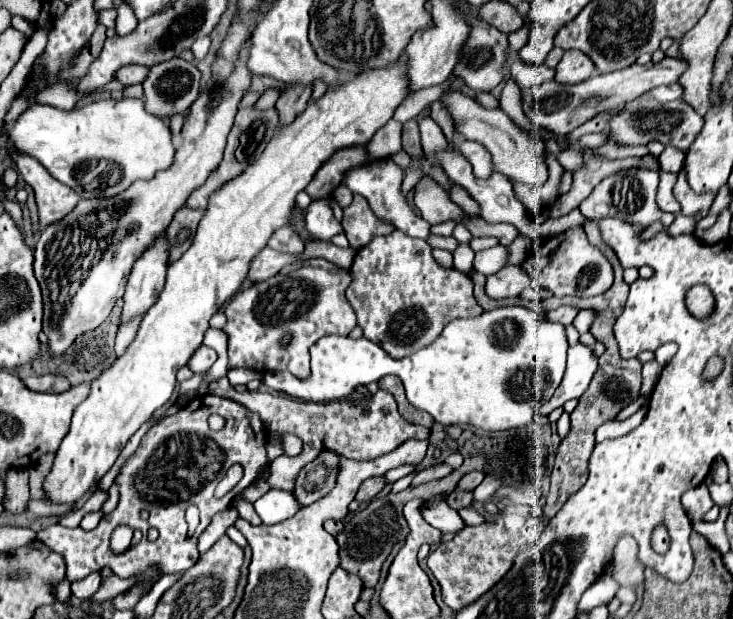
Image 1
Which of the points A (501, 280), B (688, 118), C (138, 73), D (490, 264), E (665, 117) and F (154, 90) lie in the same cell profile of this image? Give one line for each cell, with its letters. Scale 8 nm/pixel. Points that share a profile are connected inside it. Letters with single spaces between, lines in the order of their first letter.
A
B E
C
D
F

